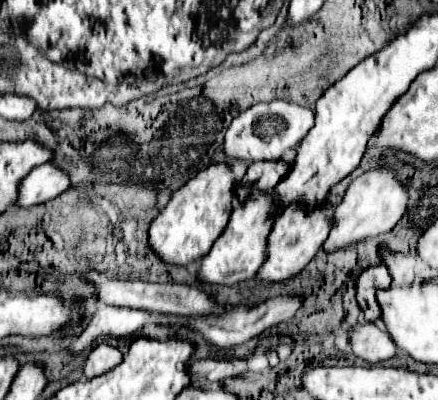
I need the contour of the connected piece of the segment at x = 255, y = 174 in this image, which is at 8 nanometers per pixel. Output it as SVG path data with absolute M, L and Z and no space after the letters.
M258 161L252 163L246 171L246 175L236 183L236 191L238 189L246 189L246 187L256 187L258 191L272 191L274 185L278 183L278 179L282 179L288 173L290 165L282 163L282 161Z

